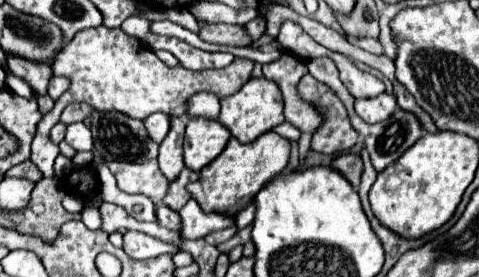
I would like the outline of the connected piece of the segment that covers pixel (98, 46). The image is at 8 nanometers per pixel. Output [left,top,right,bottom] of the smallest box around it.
[32,28,254,178]

